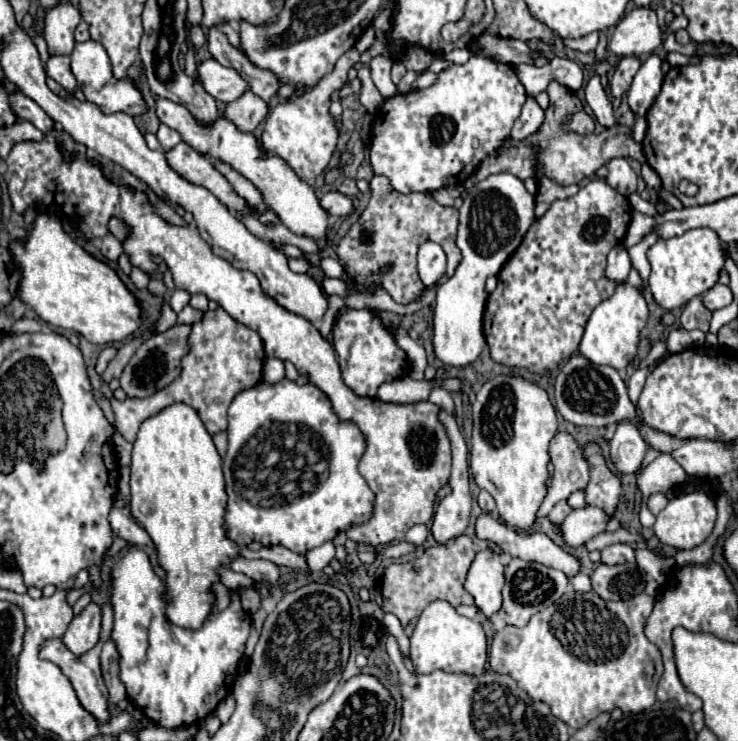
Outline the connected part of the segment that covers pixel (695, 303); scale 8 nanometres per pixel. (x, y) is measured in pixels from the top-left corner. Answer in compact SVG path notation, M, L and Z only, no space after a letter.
M700 296L692 298L686 308L682 310L682 316L680 316L680 324L684 330L702 330L702 332L708 332L708 324L710 324L710 318L712 318L712 312L708 308L702 306L700 302Z

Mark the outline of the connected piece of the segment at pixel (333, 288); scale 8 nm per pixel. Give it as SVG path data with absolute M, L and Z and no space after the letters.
M324 278L324 292L326 294L338 294L338 296L348 296L350 294L346 284L342 280L334 280L334 278Z

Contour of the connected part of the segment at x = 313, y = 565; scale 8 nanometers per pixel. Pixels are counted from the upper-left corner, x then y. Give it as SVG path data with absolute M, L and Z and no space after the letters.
M326 542L314 550L310 550L306 554L306 562L308 562L308 576L316 581L316 574L320 574L328 564L330 560L334 558L334 544L332 542Z

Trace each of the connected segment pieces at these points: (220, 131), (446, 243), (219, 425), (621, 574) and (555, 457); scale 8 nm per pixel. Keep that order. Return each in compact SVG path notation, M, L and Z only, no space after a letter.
M156 94L152 98L156 102L156 116L162 124L174 128L182 136L182 140L186 144L190 144L194 150L224 158L224 162L228 162L230 166L240 170L242 176L246 176L250 182L254 182L260 188L264 200L280 216L284 226L288 226L294 234L302 234L302 236L308 236L314 240L324 236L326 226L328 226L328 216L320 208L320 202L318 202L312 186L308 182L302 182L284 160L262 156L258 142L252 134L244 134L244 132L236 130L236 126L232 122L228 122L226 118L218 118L216 124L212 124L210 128L204 128L204 126L196 124L196 120L188 114L188 110L184 106L174 104L172 100L160 98Z
M374 176L370 186L372 196L366 210L338 244L338 262L342 264L344 274L352 286L378 286L378 290L388 292L390 298L398 304L418 302L422 298L424 284L418 278L416 262L418 248L424 242L436 242L444 248L448 256L448 274L454 274L462 260L460 248L456 246L458 210L440 206L436 200L432 200L430 194L398 194L384 176Z
M222 308L214 312L206 312L204 320L192 326L190 346L192 348L188 356L184 356L182 360L180 378L176 378L172 386L144 400L130 400L130 398L126 398L124 402L112 400L112 410L116 414L118 430L128 442L132 442L144 418L156 414L156 410L162 410L164 406L170 406L174 402L190 404L198 412L200 420L204 422L210 434L226 430L226 412L234 396L260 382L262 364L264 364L264 348L260 336L254 330L234 322Z
M600 564L590 578L594 592L604 600L628 600L646 588L646 572L638 564Z
M558 432L552 438L550 460L554 464L554 478L542 506L538 508L538 518L544 518L558 500L568 498L568 494L588 486L590 480L588 460L582 452L580 442L572 434Z

